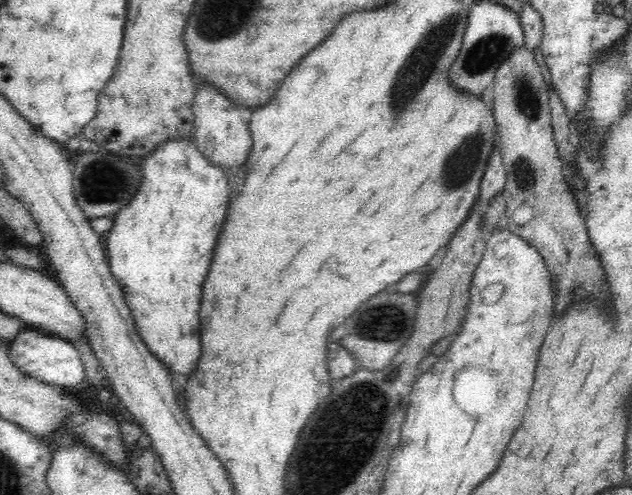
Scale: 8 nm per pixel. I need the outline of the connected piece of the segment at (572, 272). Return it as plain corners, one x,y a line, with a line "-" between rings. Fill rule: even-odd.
514,47
498,65
494,88
493,117
498,129
498,147
506,167
507,181
503,194
507,203
507,228
522,237
542,254
554,282
556,316
576,298
596,296
602,302
610,300
606,294
606,276
600,266
587,235
585,221
575,194
564,173
564,163
558,153
551,125
549,88
534,59
526,47
-
521,206
532,208
532,217
524,225
514,221
514,212

